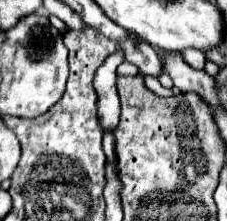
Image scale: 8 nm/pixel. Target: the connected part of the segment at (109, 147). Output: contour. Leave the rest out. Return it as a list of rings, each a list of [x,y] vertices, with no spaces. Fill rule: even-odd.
[[[105,134],[102,140],[103,152],[105,152],[105,158],[107,158],[107,166],[111,168],[113,162],[115,162],[115,142],[113,142],[113,134]]]

